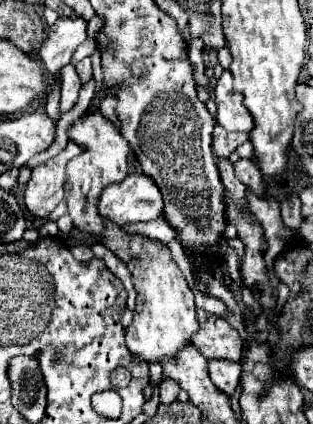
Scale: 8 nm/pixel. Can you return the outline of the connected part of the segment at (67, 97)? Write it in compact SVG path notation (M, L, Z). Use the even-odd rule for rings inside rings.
M67 64L61 70L61 102L59 102L59 112L65 114L67 110L71 110L77 102L79 96L79 88L81 88L81 80L75 72L73 64Z

